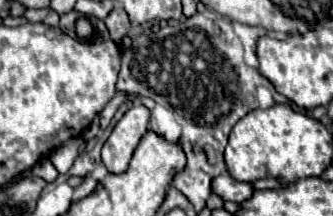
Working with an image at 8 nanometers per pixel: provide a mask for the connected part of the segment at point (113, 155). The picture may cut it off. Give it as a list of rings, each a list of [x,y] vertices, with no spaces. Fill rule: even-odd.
[[[133,105],[113,127],[101,151],[101,159],[111,173],[123,173],[129,167],[139,139],[149,129],[149,115],[151,113],[145,105]]]

